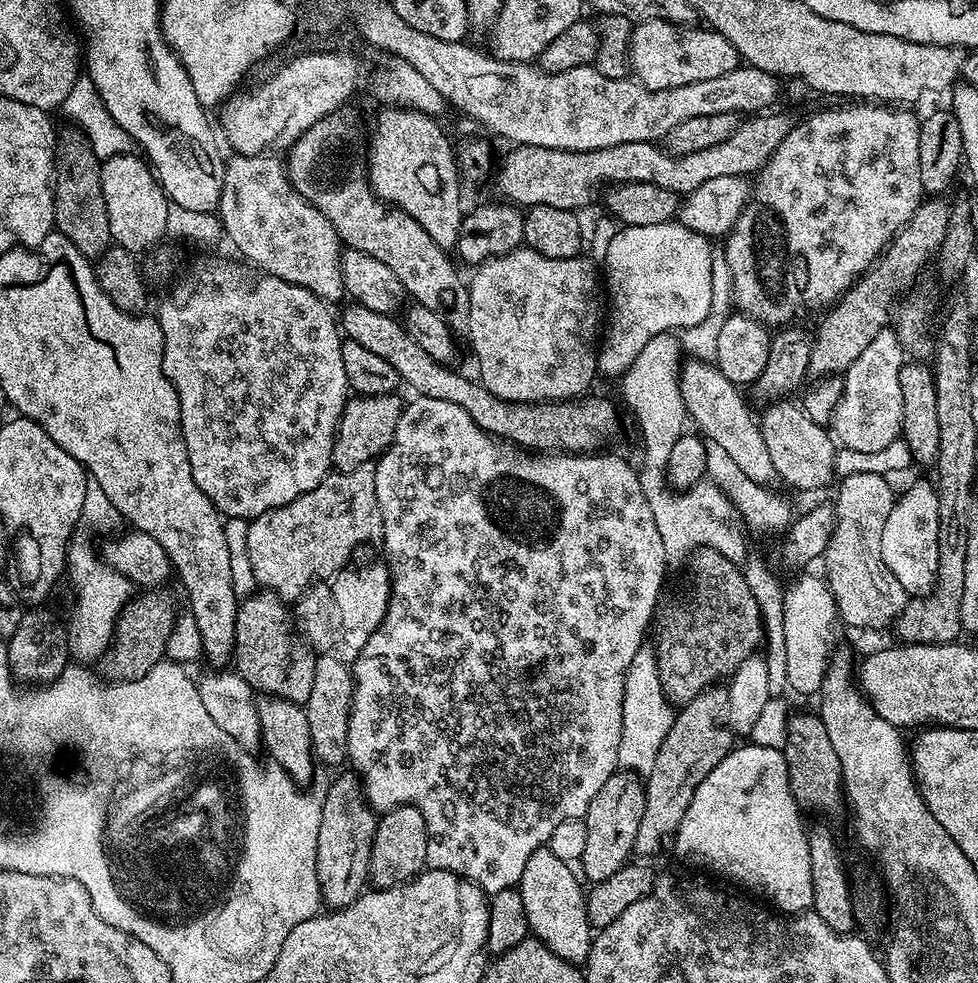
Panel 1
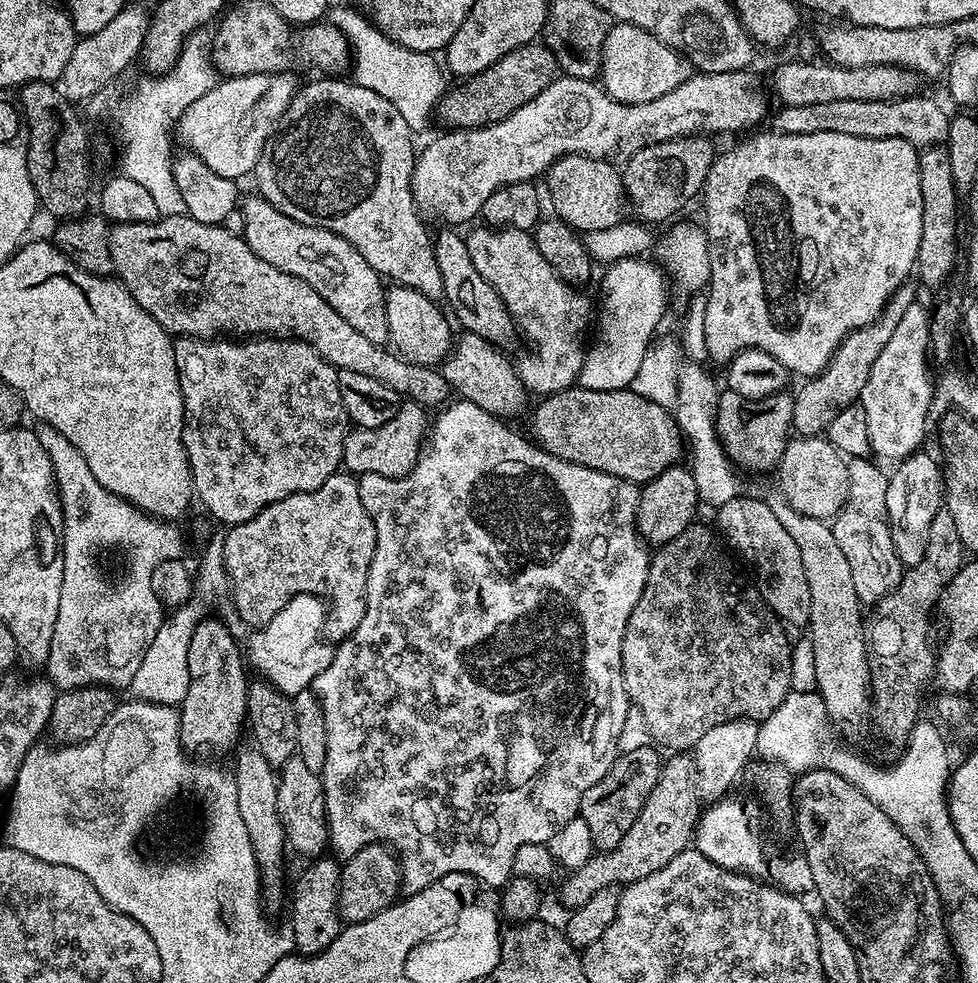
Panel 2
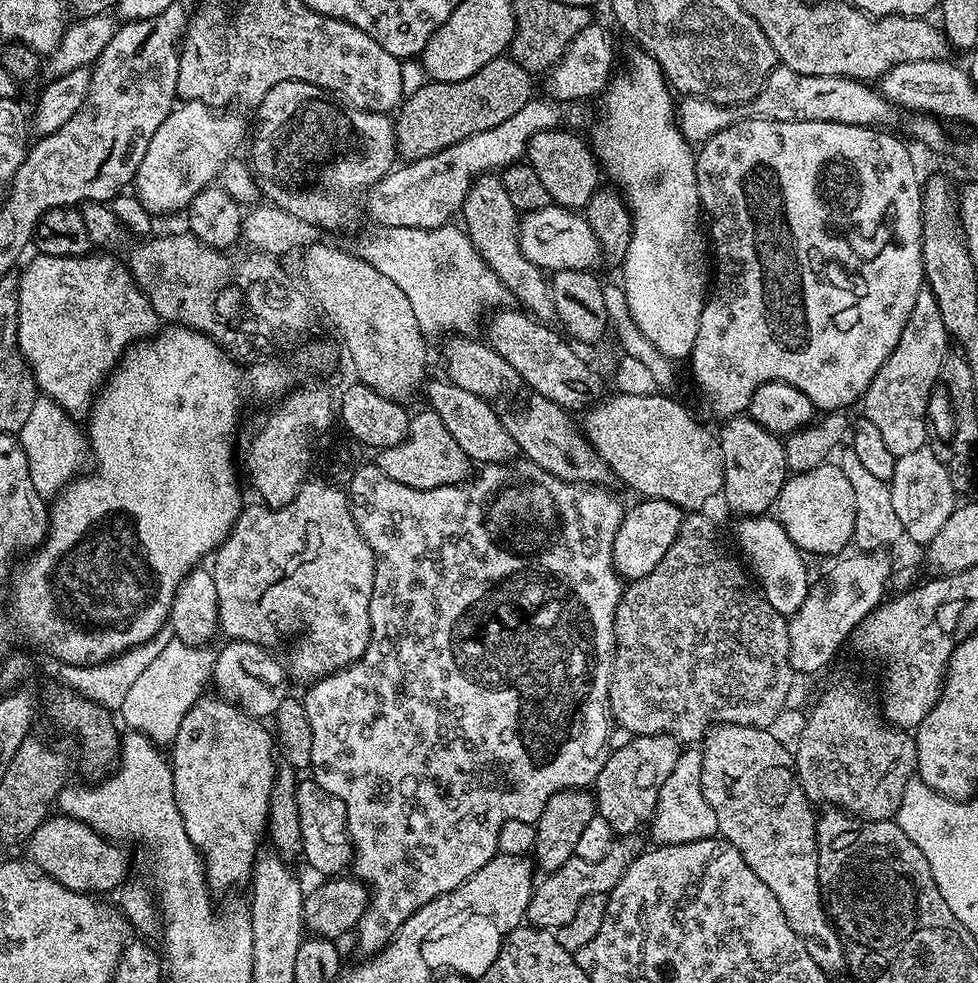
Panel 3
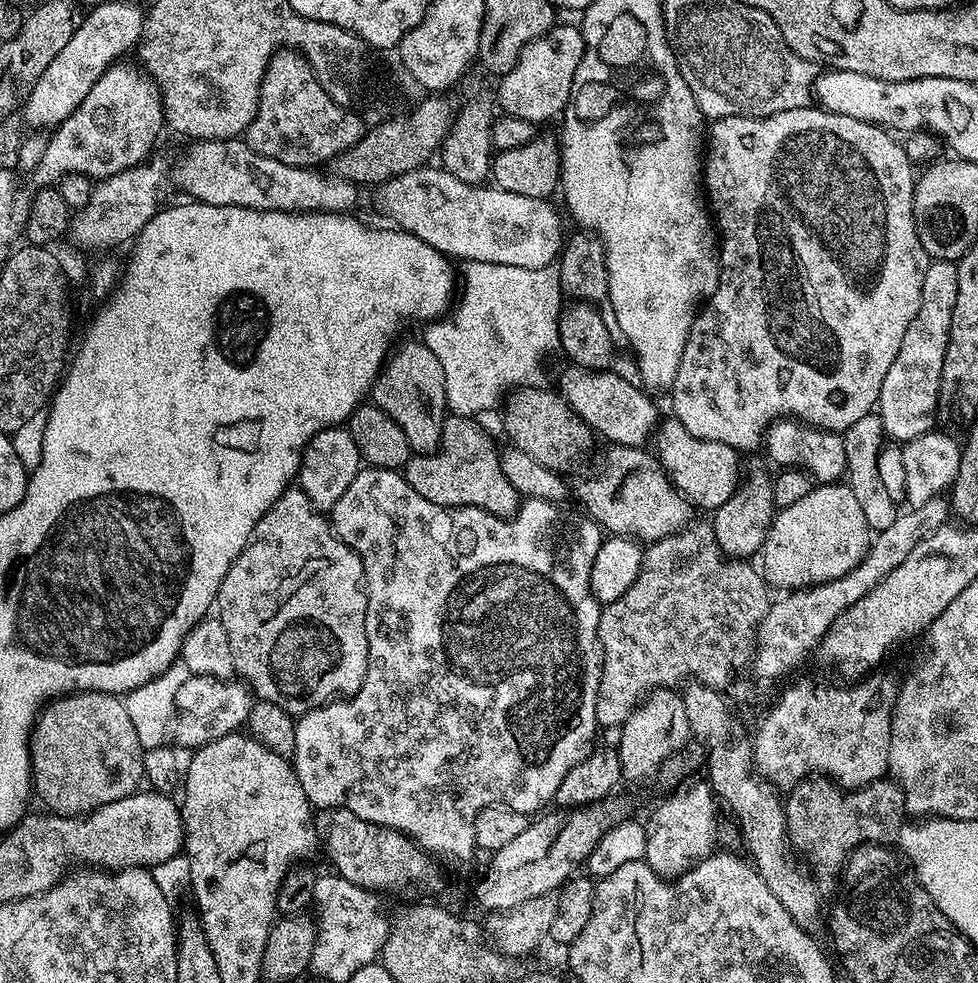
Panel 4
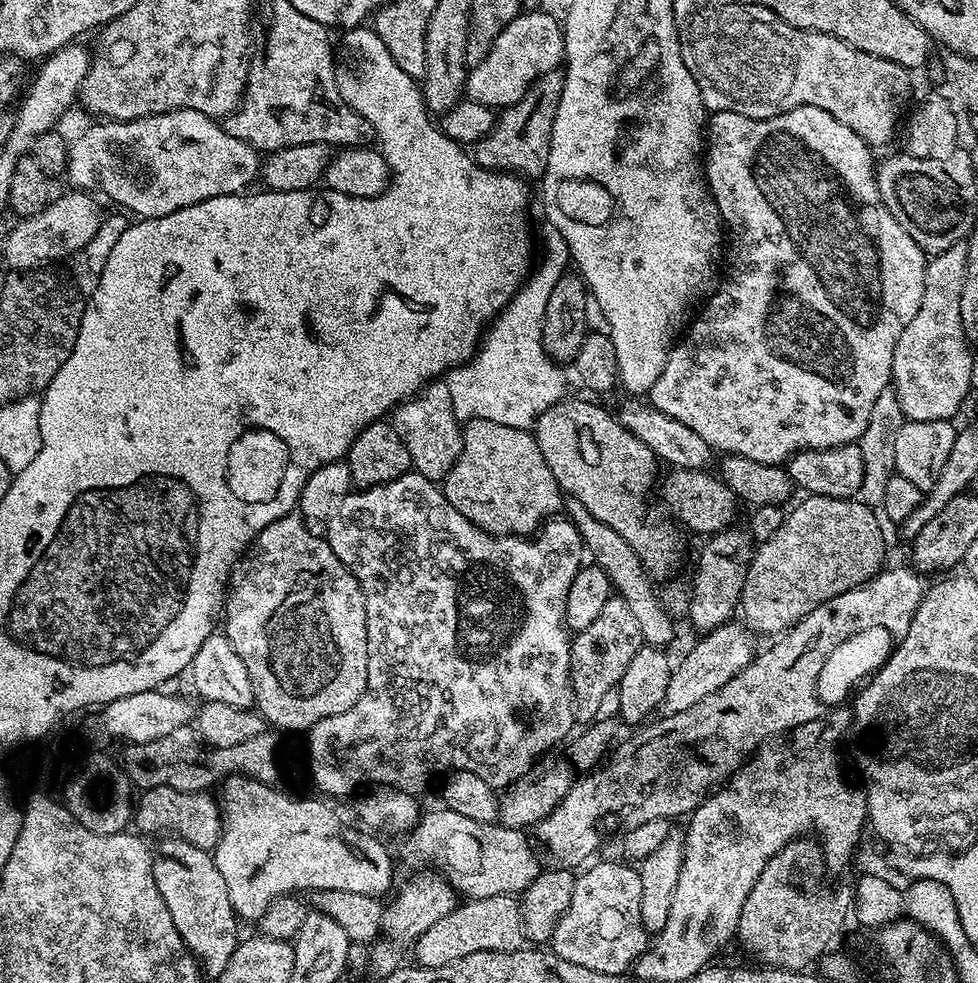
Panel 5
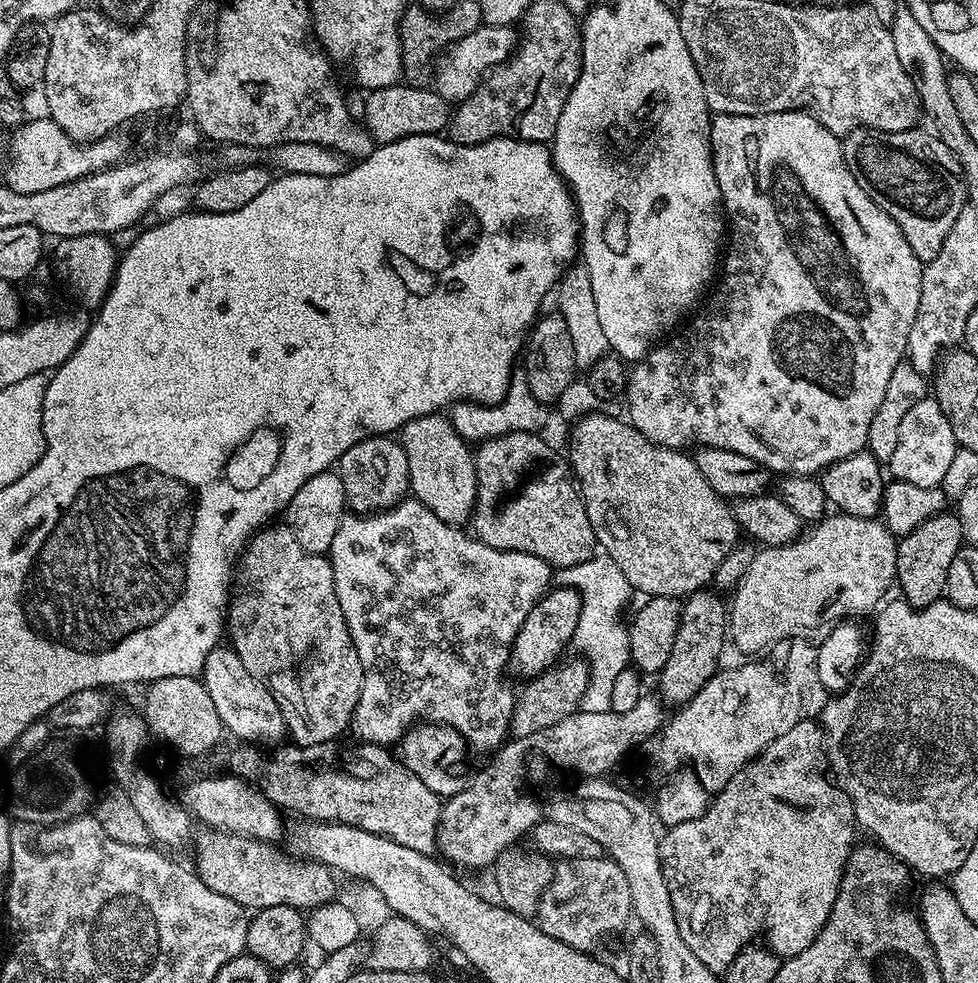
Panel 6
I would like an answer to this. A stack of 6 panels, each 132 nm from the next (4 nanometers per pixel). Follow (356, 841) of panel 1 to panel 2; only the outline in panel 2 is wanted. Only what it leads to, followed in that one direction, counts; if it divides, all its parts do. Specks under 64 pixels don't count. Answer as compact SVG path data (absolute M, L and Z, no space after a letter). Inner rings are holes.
M328 854L321 855L305 864L308 865L301 870L296 885L293 888L291 885L290 888L290 904L292 900L290 929L292 938L295 940L295 951L302 956L313 956L326 950L326 946L334 942L334 938L340 933L342 927L338 911L341 865Z

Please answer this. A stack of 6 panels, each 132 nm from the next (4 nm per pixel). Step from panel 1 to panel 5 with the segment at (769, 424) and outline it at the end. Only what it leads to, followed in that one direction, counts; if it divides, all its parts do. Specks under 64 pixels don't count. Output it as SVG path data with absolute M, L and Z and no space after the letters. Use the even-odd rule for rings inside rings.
M811 494L803 499L793 512L785 515L784 524L778 526L778 534L763 541L752 553L752 564L746 574L739 607L742 616L744 612L743 623L753 633L765 632L775 637L787 632L822 602L864 584L885 567L884 532L880 529L882 520L867 504L861 504L856 498L839 500Z

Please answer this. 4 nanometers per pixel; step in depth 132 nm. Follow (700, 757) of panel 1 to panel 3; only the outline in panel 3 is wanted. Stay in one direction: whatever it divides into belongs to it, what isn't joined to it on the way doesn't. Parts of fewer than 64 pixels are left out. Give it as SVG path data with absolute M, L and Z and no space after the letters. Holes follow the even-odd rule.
M624 834L613 839L610 850L606 850L606 854L598 858L598 862L586 862L586 858L578 858L575 855L563 862L554 874L556 884L537 885L536 893L525 912L527 923L531 927L553 931L570 922L583 898L596 893L607 895L614 886L618 886L622 874L626 874L626 870L635 862L637 856L645 851L646 843L644 844L642 837L645 840L640 834Z

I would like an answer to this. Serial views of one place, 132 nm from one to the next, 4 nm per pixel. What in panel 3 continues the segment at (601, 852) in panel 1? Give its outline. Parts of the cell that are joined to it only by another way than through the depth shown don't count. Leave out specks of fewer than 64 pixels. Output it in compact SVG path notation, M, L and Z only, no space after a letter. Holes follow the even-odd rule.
M633 736L626 746L607 753L594 781L596 811L610 822L613 833L636 834L649 823L663 782L674 770L682 751L675 736Z

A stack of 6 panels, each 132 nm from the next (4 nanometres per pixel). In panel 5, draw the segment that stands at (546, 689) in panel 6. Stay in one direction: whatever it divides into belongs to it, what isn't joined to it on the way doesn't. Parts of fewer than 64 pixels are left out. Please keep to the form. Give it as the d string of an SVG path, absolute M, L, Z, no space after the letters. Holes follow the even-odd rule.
M613 594L602 606L602 614L586 626L586 630L575 633L570 650L570 683L572 695L579 719L591 721L596 715L602 698L610 694L619 685L622 674L626 674L626 666L638 654L642 639L638 622L634 620L630 609L620 595Z

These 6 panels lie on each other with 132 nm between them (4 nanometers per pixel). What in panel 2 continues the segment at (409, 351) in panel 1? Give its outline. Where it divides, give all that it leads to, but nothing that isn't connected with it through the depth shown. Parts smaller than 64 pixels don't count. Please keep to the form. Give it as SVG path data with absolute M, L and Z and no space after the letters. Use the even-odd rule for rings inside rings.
M573 386L564 392L557 392L543 397L540 405L532 412L532 432L530 436L544 451L563 460L581 464L606 474L614 474L631 484L643 486L648 481L658 478L662 470L679 465L680 455L685 455L686 441L676 424L675 415L658 402L650 402L637 392L622 390L586 390Z

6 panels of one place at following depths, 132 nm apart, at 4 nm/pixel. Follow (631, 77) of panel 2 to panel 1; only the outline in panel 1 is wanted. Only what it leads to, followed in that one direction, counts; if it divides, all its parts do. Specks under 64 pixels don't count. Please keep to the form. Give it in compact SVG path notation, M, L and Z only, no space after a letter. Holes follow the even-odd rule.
M641 20L633 27L628 62L631 75L642 87L657 92L690 86L690 82L706 82L706 78L719 78L721 74L730 74L730 70L741 67L738 50L734 50L720 32L704 26L692 27L671 24L668 20Z

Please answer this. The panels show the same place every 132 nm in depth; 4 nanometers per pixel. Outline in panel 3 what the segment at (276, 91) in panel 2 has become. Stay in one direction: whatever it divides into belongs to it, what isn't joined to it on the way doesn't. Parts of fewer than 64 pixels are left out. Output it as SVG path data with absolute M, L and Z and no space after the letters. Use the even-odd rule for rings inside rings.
M186 100L177 103L166 118L166 122L162 122L162 126L154 130L154 138L150 138L150 146L146 146L146 158L142 158L142 166L138 166L134 181L134 194L147 212L159 214L176 212L179 208L187 209L193 198L219 177L224 169L224 163L233 159L235 152L232 151L246 140L244 120L238 113L232 111L236 110L217 110L208 108L200 100Z

